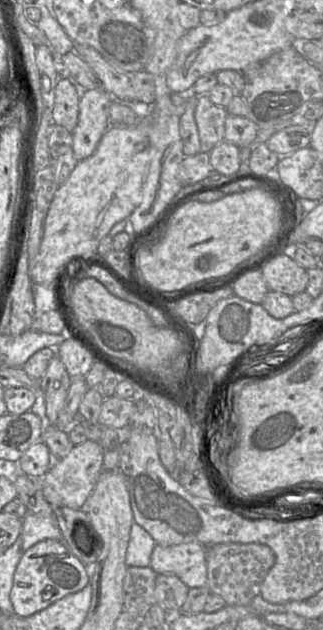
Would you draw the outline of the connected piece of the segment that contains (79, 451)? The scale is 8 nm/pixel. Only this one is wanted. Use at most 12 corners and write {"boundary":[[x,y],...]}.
{"boundary":[[87,440],[54,459],[43,478],[81,509],[102,471],[103,448]]}

